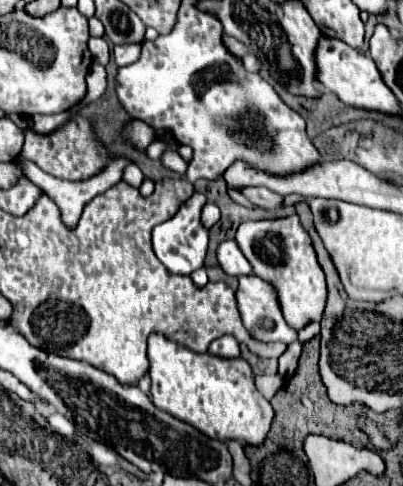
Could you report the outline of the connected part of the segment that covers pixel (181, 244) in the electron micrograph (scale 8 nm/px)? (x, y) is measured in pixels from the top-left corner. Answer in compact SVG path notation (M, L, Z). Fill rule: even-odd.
M194 194L192 198L188 198L182 208L178 210L178 214L162 224L158 224L152 232L152 244L154 244L154 252L158 256L158 260L168 268L168 272L172 274L180 274L180 276L190 276L194 270L198 270L202 266L202 260L206 256L206 248L209 244L209 232L206 228L202 228L200 224L200 212L206 204L206 196L204 194Z

